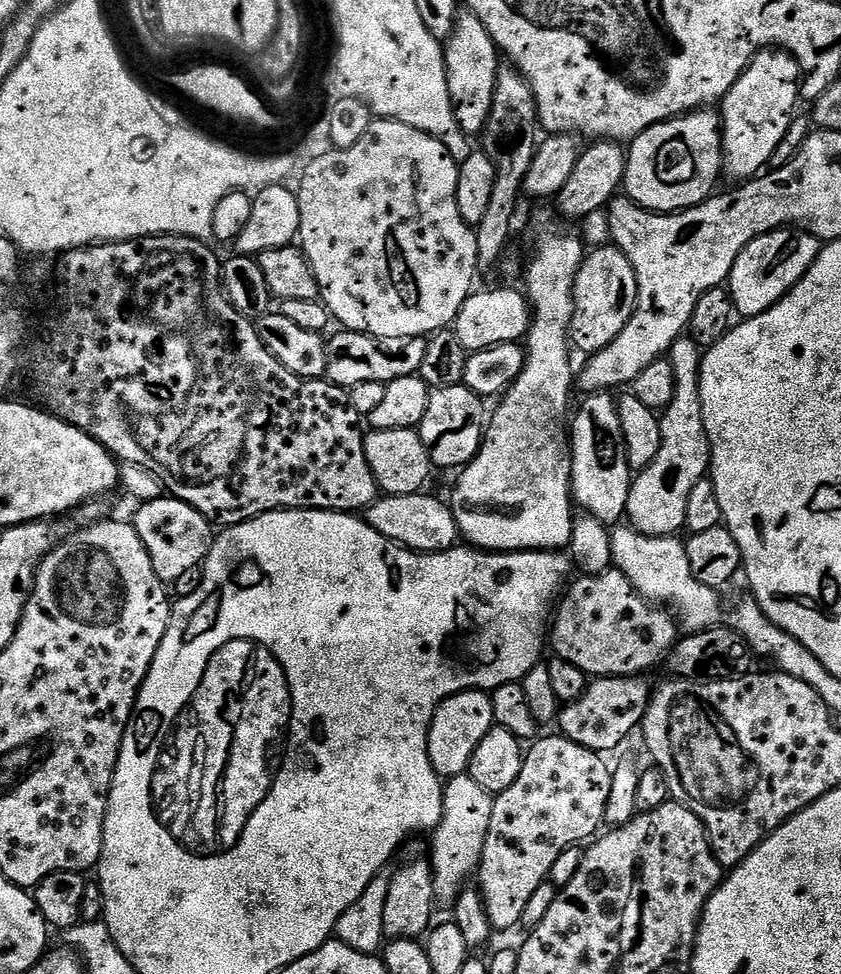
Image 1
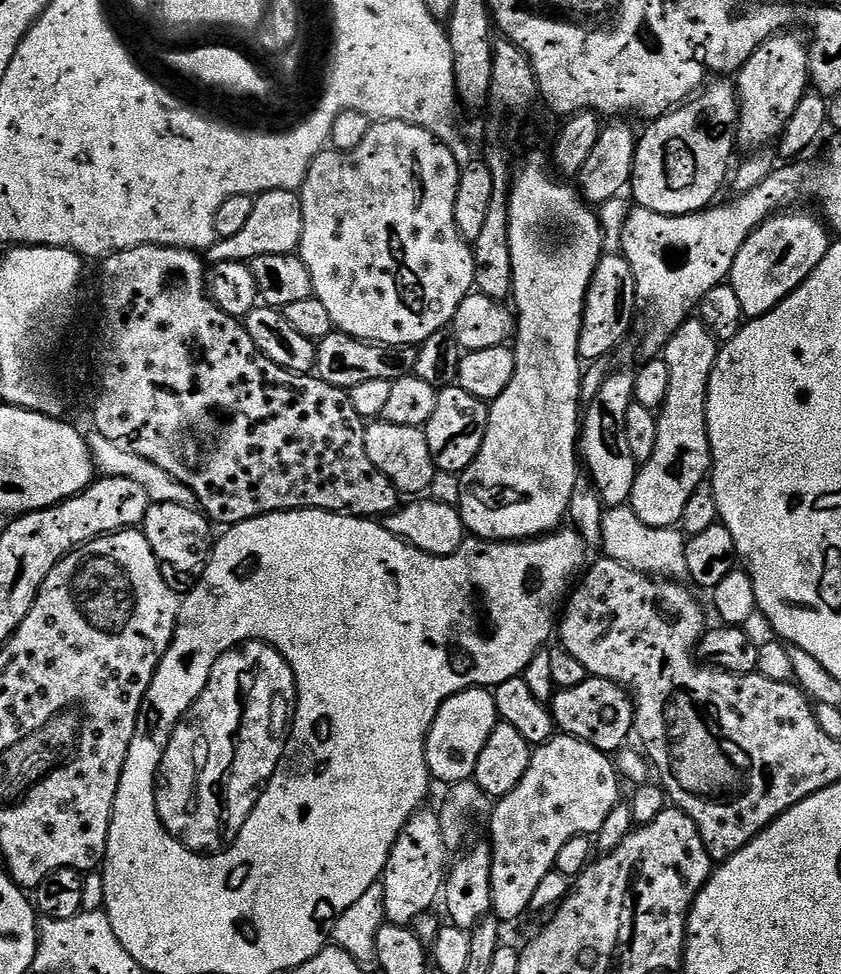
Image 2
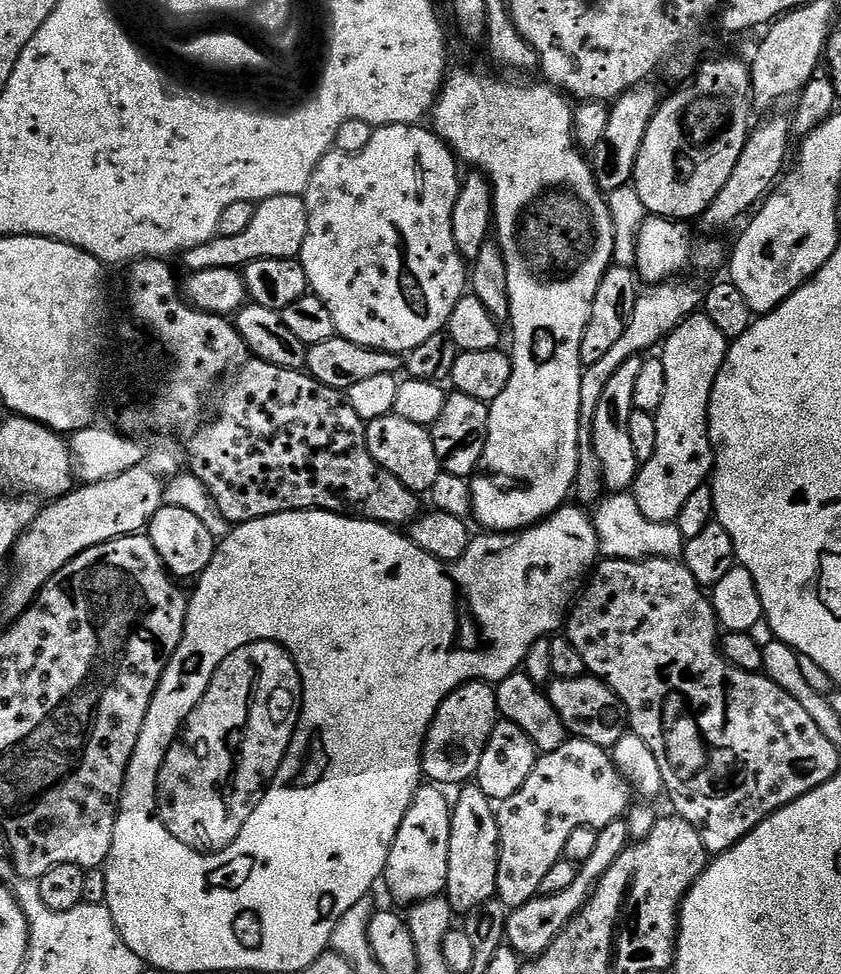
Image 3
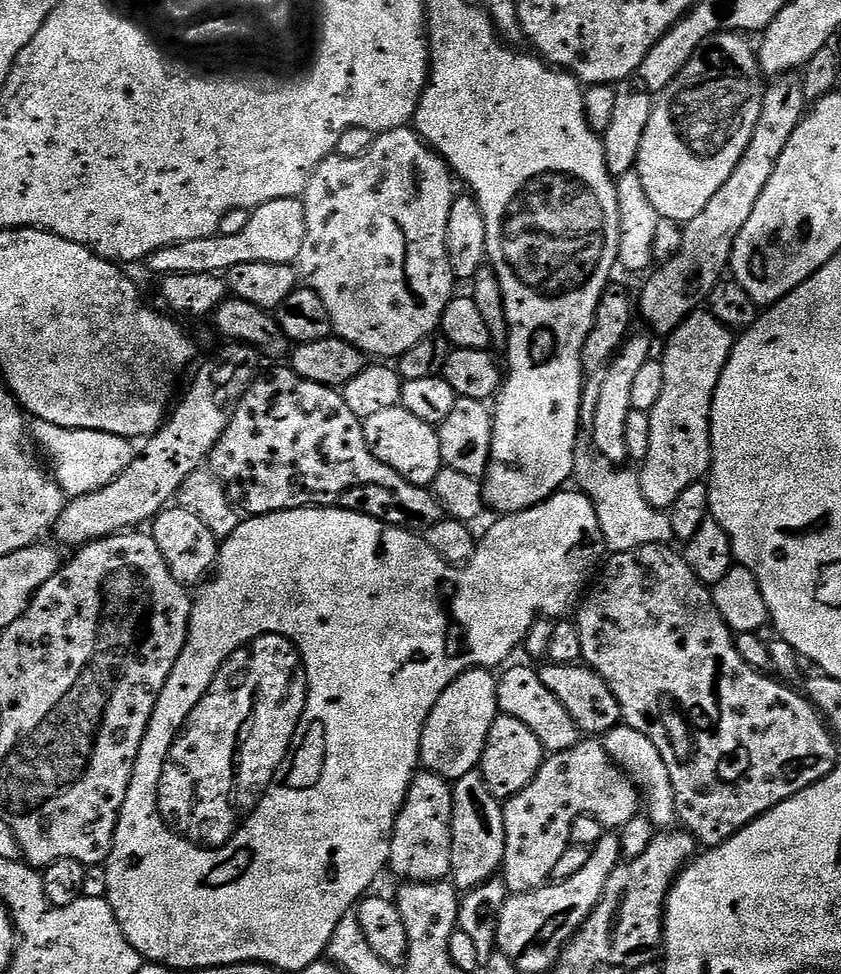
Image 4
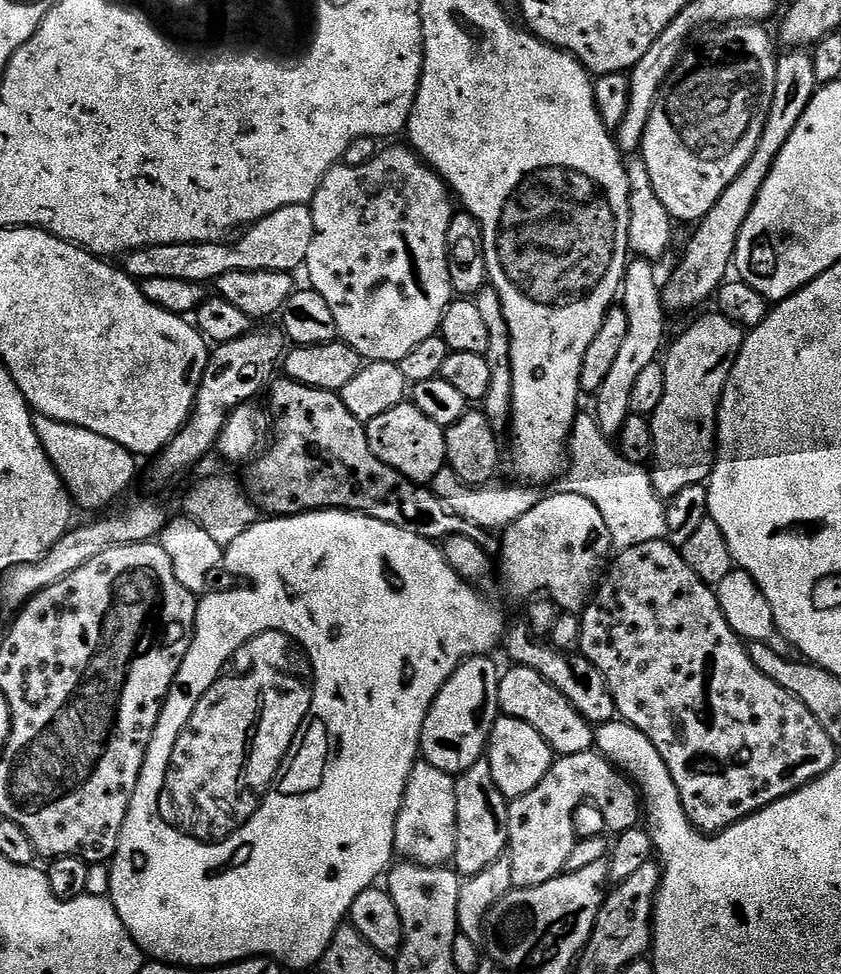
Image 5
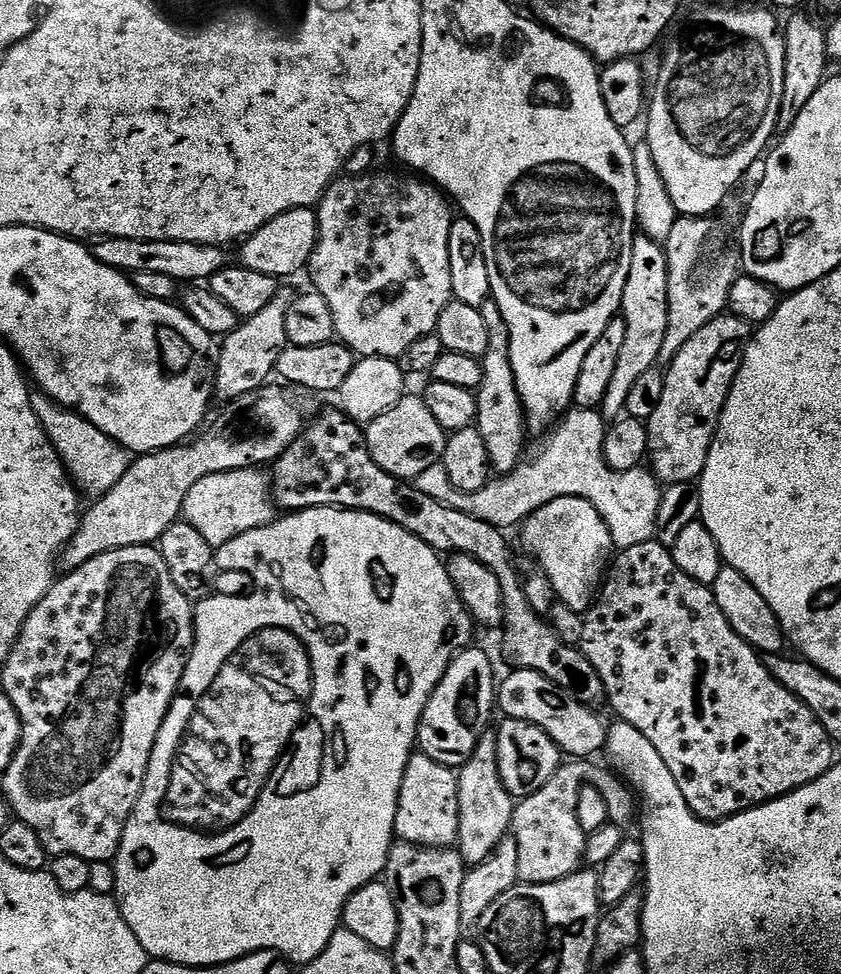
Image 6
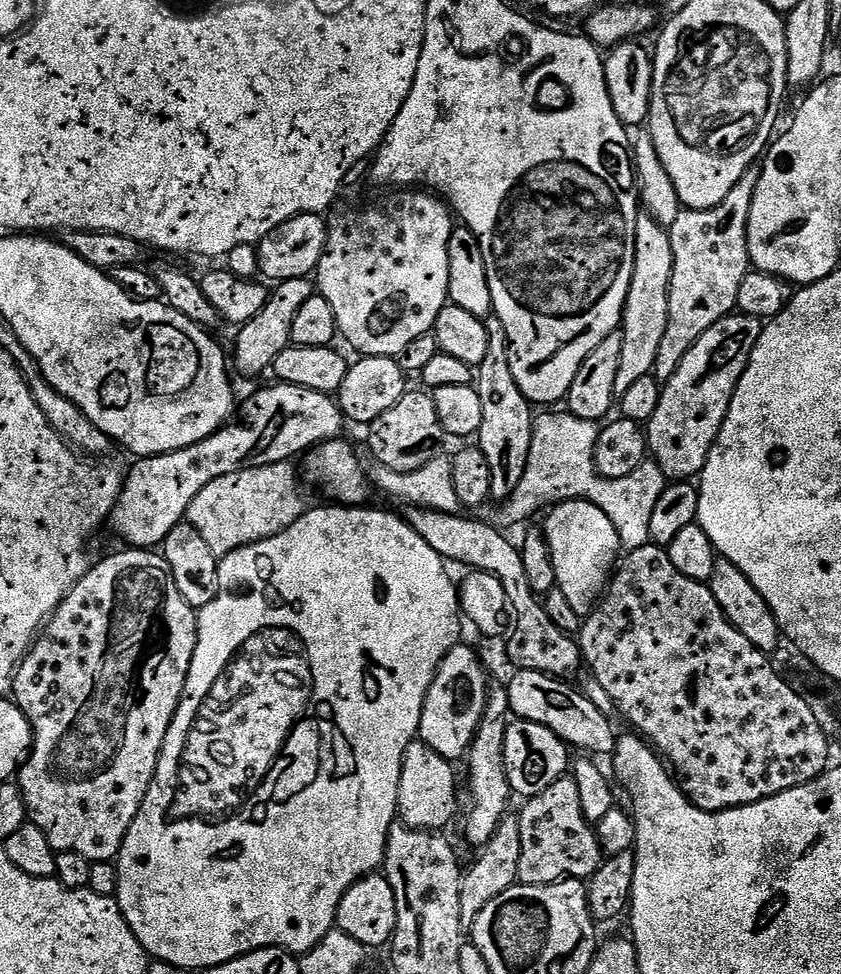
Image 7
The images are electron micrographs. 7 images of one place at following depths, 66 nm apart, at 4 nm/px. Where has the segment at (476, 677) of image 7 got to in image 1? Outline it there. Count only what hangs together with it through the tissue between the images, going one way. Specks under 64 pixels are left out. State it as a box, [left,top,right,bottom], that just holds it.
[428,690,493,778]

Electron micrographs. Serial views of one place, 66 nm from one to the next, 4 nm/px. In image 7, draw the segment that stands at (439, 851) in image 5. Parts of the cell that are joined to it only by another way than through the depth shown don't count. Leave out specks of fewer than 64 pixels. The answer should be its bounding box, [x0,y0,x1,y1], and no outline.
[398,738,456,830]

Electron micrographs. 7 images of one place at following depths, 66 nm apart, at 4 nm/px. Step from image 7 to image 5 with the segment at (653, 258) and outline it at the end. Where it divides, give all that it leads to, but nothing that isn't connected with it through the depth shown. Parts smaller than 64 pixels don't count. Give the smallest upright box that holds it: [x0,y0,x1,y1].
[594,258,666,438]

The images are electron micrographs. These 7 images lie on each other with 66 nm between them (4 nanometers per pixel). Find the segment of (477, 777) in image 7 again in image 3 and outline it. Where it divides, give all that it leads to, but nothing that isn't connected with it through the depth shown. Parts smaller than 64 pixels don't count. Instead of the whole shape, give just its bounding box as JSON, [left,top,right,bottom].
[443,782,498,914]

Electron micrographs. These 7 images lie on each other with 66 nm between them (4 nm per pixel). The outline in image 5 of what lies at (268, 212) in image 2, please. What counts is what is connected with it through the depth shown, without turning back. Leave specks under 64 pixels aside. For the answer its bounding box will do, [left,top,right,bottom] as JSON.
[122,204,314,285]

